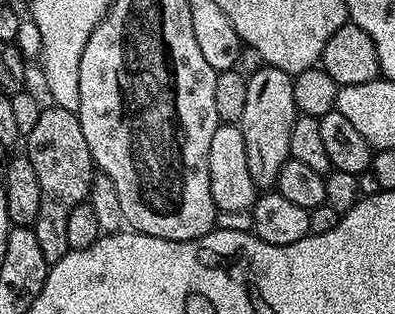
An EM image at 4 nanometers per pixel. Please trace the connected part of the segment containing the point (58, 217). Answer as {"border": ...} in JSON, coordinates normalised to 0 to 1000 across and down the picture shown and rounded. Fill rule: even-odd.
{"border":[[[109,341],[101,376],[91,376],[91,401],[81,401],[63,446],[63,494],[76,500],[101,586],[101,669],[81,723],[116,838],[129,844],[152,834],[152,822],[177,799],[172,682],[182,682],[192,656],[220,646],[243,557],[238,506],[223,478],[223,449],[213,443],[213,414],[203,414],[195,354]]]}

